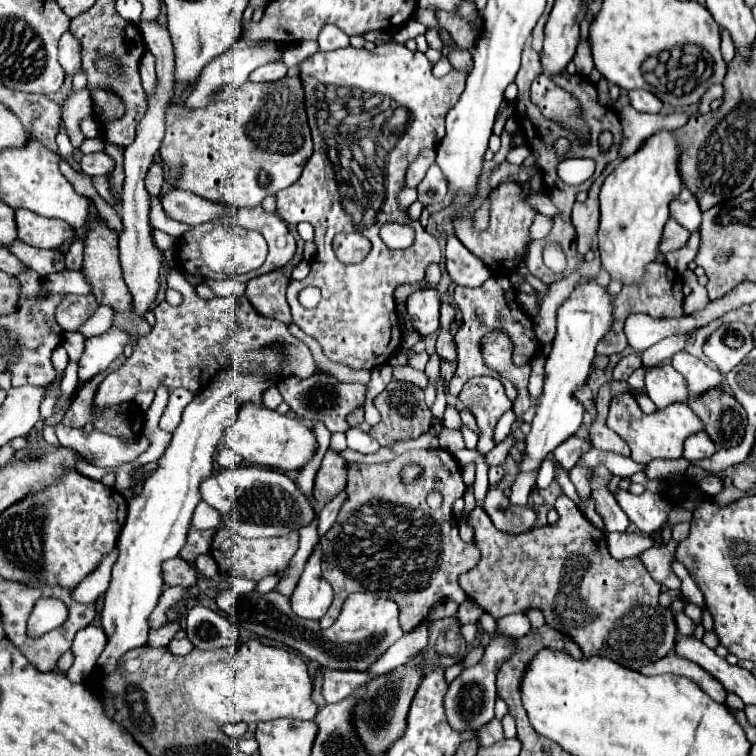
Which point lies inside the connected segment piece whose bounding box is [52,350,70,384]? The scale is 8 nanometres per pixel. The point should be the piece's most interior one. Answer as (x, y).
(60, 358)

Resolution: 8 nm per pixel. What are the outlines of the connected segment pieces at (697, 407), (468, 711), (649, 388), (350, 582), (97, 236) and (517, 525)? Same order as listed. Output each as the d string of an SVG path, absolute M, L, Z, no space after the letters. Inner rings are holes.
M710 390L710 394L694 398L690 408L704 422L706 434L718 448L734 448L742 444L748 420L740 402L730 394Z
M494 638L494 642L490 642L490 646L486 646L486 654L484 658L472 666L466 668L448 688L446 694L446 716L450 720L450 726L454 730L480 730L486 722L490 722L494 718L494 698L496 698L496 674L498 674L498 666L502 666L502 662L506 662L506 658L510 658L514 654L514 638Z
M672 366L654 368L646 374L646 394L658 408L666 408L674 402L688 404L690 390L686 388L686 380Z
M408 450L406 454L398 456L396 460L388 464L360 464L352 462L350 466L374 466L374 486L356 486L350 490L350 480L346 486L346 502L340 508L340 514L336 518L336 524L330 528L330 532L322 538L322 576L332 584L334 588L334 602L328 608L326 616L320 618L322 628L330 628L352 592L372 592L376 596L384 596L394 600L400 606L400 626L404 632L414 630L418 624L422 624L428 618L428 612L432 604L436 604L442 598L454 600L456 604L462 604L468 596L458 586L458 576L474 562L478 562L478 548L466 546L458 536L458 524L452 514L452 502L462 498L466 486L462 482L460 464L454 460L454 456L446 450ZM418 462L424 466L422 476L414 484L402 484L400 472L406 464ZM430 490L440 490L442 494L442 506L438 510L428 508L426 496Z
M96 218L90 224L88 236L84 240L84 264L82 264L82 274L86 276L88 284L92 286L92 294L96 298L98 304L110 306L114 310L114 318L112 318L112 328L120 328L126 330L134 336L144 336L146 332L150 332L150 324L144 318L138 318L132 312L132 298L130 298L130 290L122 278L122 266L120 266L120 258L118 258L118 236L116 232L112 232L106 222L102 222L100 218Z
M490 488L484 498L484 510L492 522L504 532L526 532L536 522L536 512L532 508L510 508L508 498L500 488Z

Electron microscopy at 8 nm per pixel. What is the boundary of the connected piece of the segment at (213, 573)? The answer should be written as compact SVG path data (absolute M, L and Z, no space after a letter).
M200 554L194 560L194 566L206 578L216 578L218 576L218 566L216 566L216 562L214 562L214 558L210 554Z

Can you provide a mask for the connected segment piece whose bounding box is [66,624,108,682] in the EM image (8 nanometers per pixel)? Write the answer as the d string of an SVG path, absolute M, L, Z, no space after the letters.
M90 624L90 626L82 628L74 638L74 644L72 644L74 664L66 672L66 676L72 682L84 682L92 674L96 660L100 658L106 642L108 642L108 638L106 638L106 632L102 630L102 626Z

